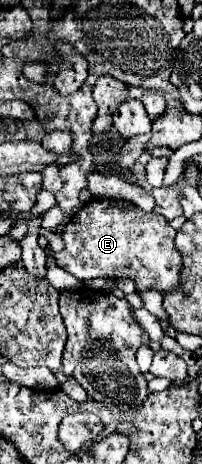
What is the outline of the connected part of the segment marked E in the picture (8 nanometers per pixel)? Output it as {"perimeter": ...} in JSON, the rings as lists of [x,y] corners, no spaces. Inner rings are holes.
{"perimeter":[[[94,198],[86,202],[80,212],[64,228],[64,250],[56,252],[56,264],[80,280],[90,278],[128,278],[134,280],[136,290],[144,292],[156,288],[172,292],[180,284],[180,252],[174,246],[176,230],[164,216],[146,214],[128,200]]]}

